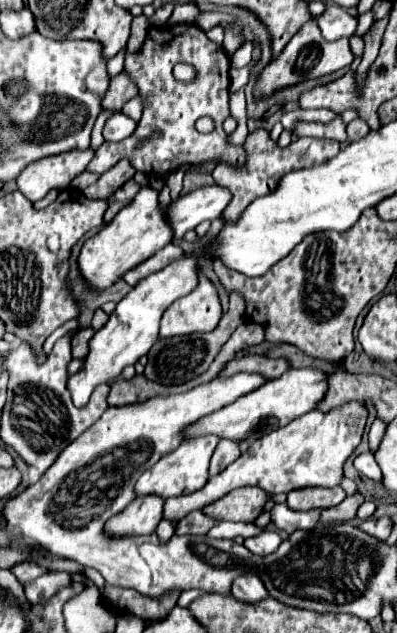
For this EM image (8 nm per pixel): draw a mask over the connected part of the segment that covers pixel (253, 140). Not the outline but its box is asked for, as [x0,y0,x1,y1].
[213,128,341,224]

